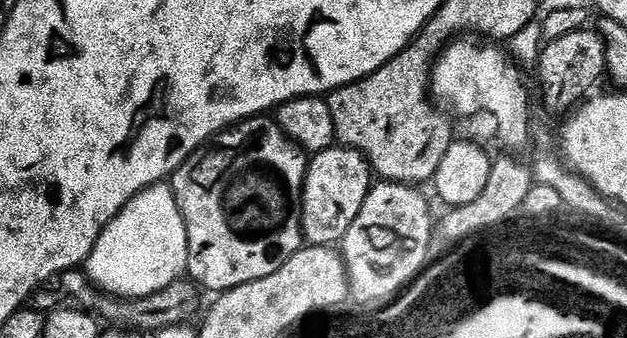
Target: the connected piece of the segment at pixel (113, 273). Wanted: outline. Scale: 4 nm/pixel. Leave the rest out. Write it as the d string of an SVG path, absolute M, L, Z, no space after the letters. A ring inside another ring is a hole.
M160 184L157 186L149 186L147 189L141 191L141 193L136 198L130 198L127 201L127 205L99 231L99 236L95 240L95 247L91 249L91 254L87 257L85 263L85 274L88 279L99 290L108 296L114 296L116 298L144 298L150 294L155 294L159 290L168 289L172 285L171 282L175 278L175 273L180 273L181 270L181 255L184 253L185 247L187 245L187 234L183 231L183 218L179 215L179 210L175 207L175 198L172 197L170 189L166 185Z

